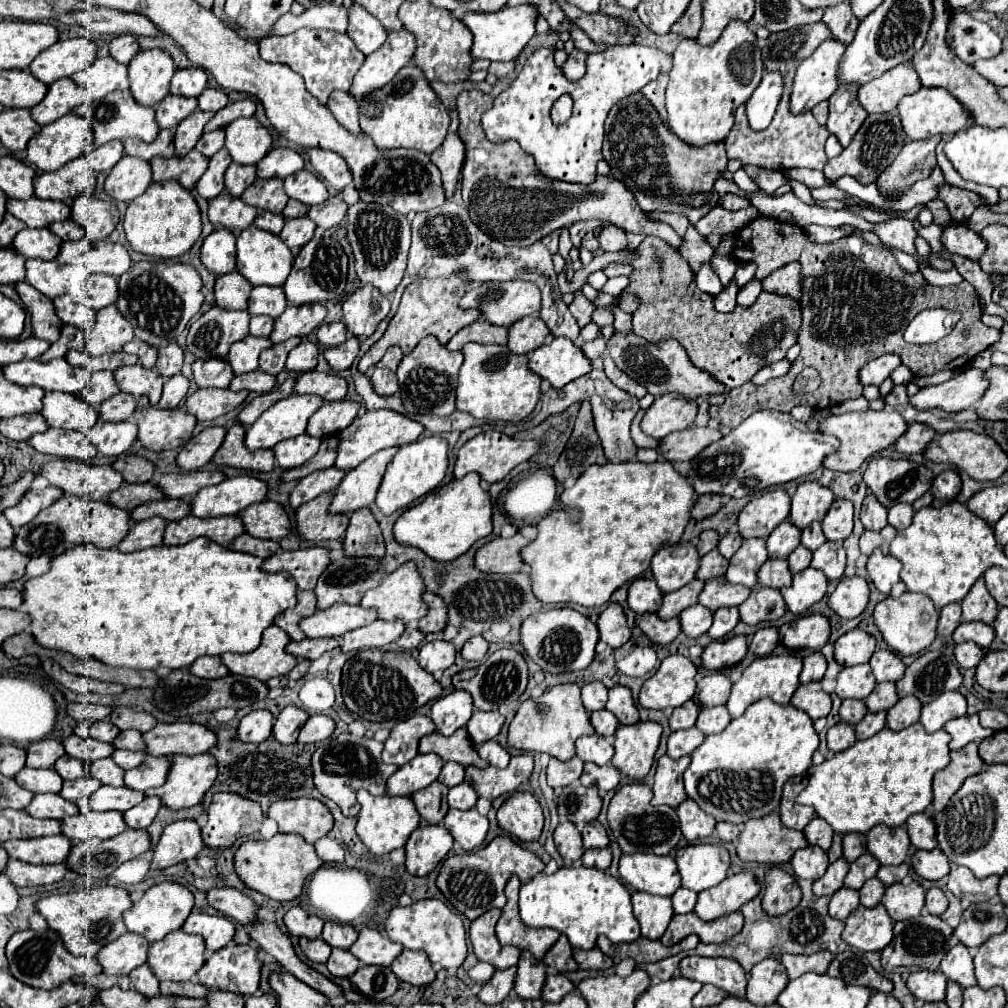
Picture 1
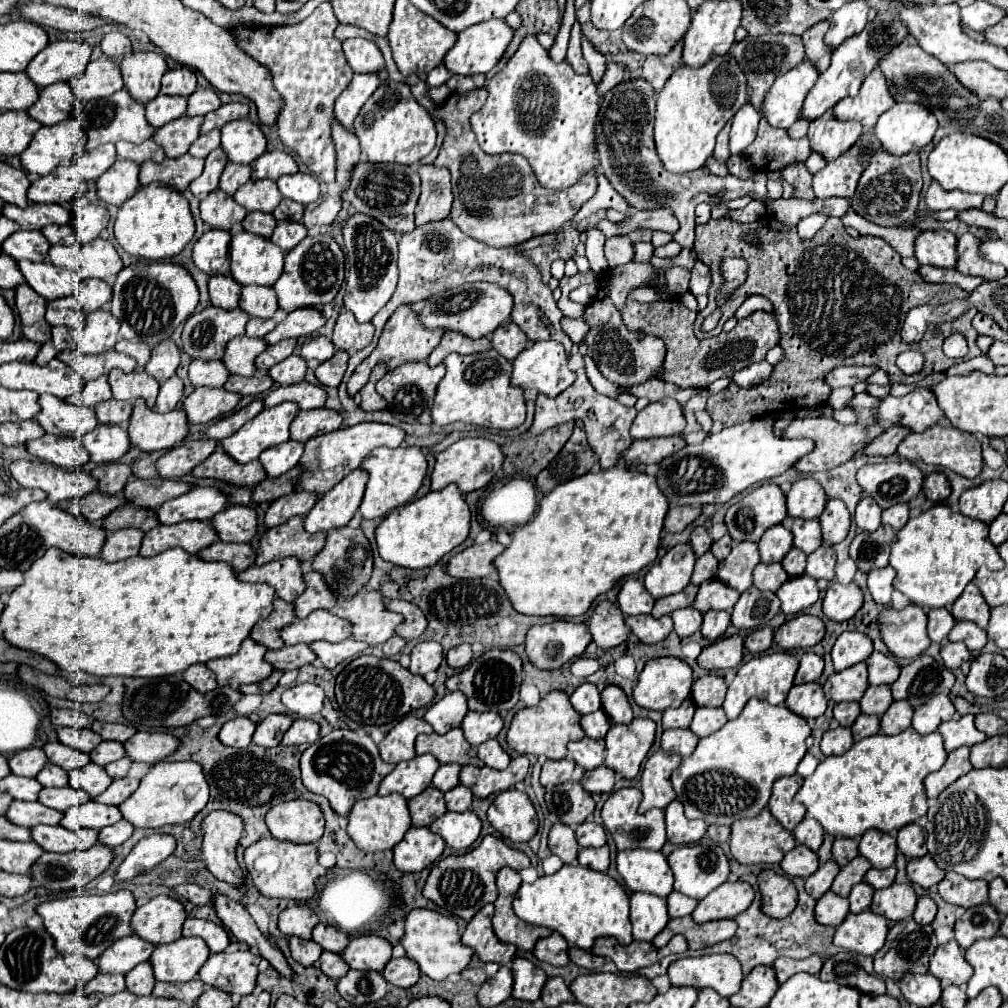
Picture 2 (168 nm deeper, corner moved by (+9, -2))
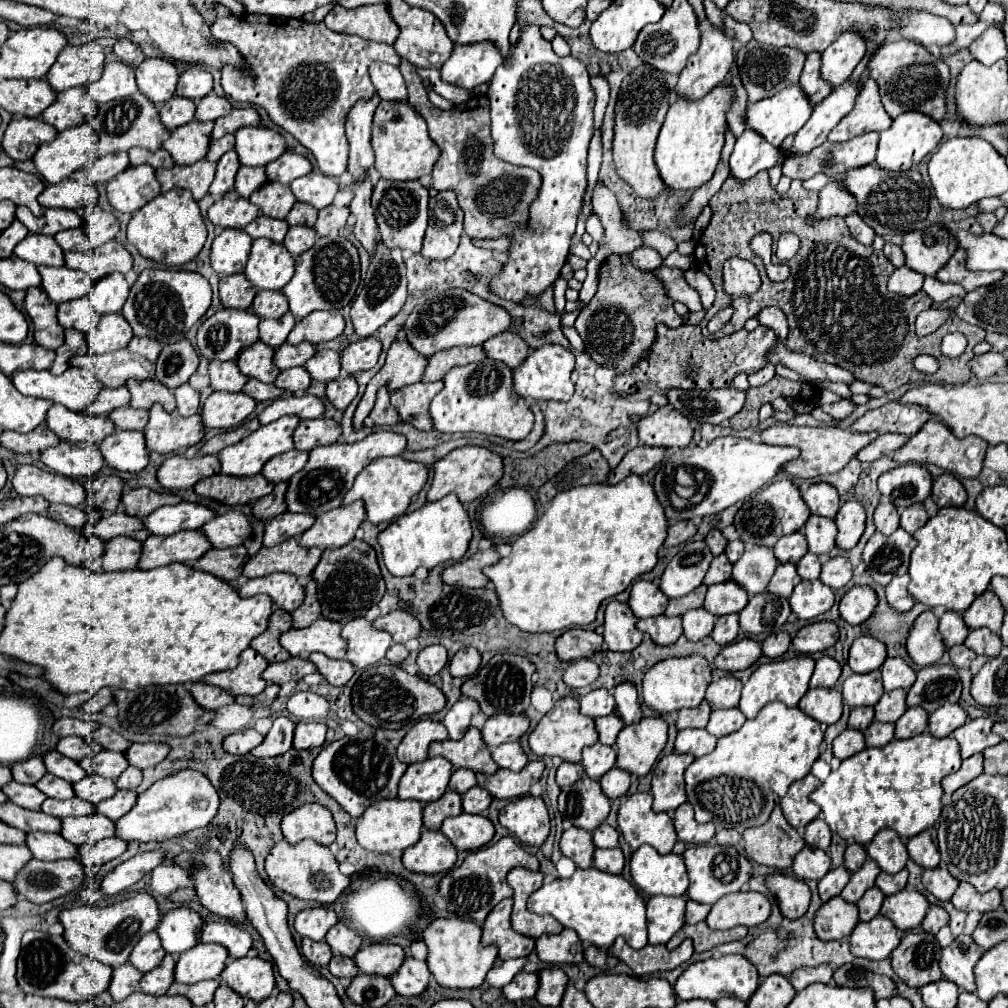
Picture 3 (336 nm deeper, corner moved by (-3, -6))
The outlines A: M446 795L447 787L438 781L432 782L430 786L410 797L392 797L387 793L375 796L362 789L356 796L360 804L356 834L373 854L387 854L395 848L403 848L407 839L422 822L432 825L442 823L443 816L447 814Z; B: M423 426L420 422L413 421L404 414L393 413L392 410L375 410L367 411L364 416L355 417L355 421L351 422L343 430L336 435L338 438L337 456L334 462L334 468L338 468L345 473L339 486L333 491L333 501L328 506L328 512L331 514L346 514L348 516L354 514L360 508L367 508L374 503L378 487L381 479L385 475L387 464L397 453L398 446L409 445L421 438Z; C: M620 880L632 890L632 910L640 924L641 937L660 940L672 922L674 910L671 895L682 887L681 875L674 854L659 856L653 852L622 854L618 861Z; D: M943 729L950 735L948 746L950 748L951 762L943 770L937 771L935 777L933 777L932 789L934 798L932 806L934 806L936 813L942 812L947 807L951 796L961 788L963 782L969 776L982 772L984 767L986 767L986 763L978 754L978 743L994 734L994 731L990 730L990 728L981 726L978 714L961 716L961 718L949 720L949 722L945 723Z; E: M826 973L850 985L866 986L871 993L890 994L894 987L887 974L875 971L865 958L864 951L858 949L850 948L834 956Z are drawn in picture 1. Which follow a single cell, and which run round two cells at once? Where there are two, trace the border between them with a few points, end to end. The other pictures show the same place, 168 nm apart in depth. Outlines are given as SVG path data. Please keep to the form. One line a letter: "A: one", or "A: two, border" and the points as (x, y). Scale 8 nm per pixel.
A: two, border (411, 797), (417, 810), (421, 822)
B: two, border (397, 447), (392, 446), (379, 449), (346, 473)
C: two, border (633, 891), (647, 891), (669, 897)
D: two, border (977, 743), (970, 741), (958, 749), (950, 751)
E: one

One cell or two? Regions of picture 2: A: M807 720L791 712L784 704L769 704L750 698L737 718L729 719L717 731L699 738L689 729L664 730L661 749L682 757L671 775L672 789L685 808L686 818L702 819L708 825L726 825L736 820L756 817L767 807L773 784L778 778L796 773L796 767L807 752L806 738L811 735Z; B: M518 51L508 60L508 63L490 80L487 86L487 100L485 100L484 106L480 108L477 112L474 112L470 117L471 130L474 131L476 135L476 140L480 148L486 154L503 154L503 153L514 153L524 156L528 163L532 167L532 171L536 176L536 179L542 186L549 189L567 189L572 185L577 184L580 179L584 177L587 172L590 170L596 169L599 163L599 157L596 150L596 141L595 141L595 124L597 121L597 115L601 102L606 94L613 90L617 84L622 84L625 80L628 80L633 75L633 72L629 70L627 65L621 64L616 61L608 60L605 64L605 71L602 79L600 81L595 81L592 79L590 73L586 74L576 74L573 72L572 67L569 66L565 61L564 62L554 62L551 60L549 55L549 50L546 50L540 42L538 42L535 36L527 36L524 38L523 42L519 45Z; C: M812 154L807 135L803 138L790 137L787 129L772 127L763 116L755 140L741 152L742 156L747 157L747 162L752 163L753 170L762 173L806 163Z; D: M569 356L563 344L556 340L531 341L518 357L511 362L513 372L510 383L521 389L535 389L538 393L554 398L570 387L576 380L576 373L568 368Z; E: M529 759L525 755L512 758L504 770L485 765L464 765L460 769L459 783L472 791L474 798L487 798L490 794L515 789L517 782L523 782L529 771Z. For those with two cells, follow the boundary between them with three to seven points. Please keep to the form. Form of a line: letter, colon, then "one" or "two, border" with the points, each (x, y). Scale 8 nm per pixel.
A: two, border (699, 738), (694, 749), (682, 757)
B: one
C: one
D: one
E: one

